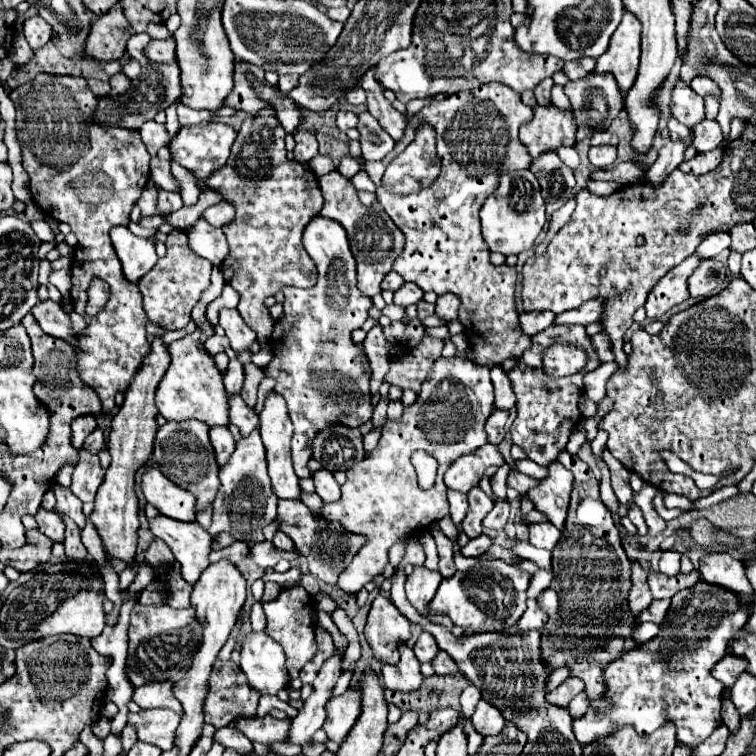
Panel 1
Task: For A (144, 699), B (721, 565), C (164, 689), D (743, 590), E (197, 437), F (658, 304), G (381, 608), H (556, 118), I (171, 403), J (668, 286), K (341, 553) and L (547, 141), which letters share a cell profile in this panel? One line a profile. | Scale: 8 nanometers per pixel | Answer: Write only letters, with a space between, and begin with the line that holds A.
A C
B D
E
F J
G
H L
I
K

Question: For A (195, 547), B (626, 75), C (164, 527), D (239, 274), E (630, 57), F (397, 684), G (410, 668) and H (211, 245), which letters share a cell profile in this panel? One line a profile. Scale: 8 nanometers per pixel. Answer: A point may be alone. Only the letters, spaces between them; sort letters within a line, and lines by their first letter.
A C
B E
D
F G
H

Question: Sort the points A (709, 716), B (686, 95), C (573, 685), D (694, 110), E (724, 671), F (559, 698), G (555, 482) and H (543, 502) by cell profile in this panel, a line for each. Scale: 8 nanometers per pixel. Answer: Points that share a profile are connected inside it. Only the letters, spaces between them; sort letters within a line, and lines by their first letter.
A
B D
C F
E
G H

